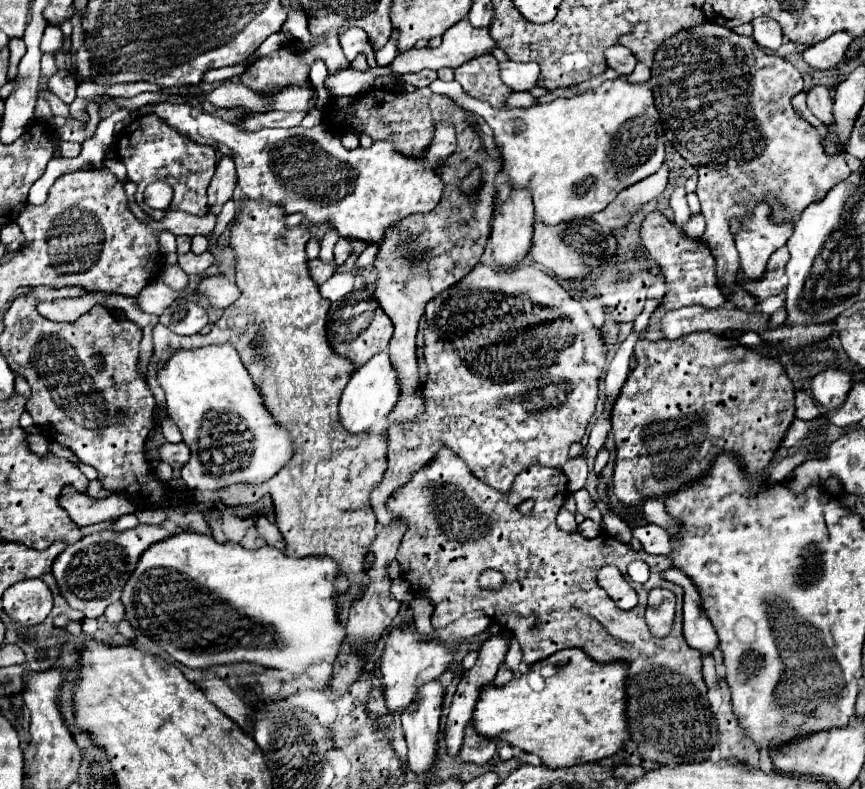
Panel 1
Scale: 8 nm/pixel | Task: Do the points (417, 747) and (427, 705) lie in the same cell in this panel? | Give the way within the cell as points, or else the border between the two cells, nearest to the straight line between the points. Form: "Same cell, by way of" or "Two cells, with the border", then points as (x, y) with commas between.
Same cell, by way of (419, 721)

